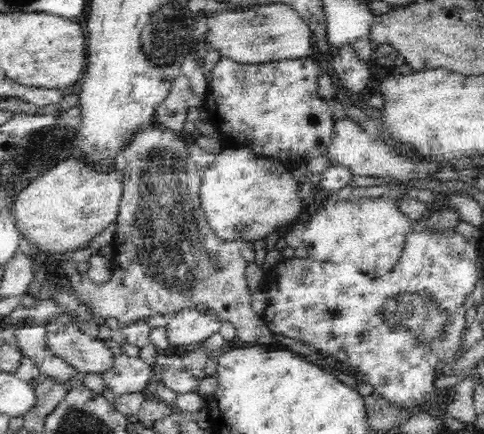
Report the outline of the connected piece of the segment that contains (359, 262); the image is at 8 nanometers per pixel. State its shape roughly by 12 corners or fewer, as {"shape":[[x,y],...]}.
{"shape":[[387,195],[332,198],[306,223],[308,258],[379,278],[413,222]]}

